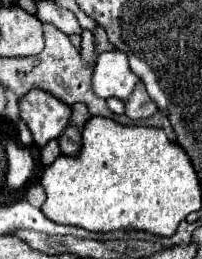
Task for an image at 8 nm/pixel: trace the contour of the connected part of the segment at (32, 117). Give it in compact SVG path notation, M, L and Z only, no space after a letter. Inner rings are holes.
M30 90L20 100L20 118L28 124L34 142L42 148L50 140L56 140L66 126L70 124L70 106L60 100L54 100L44 90Z

